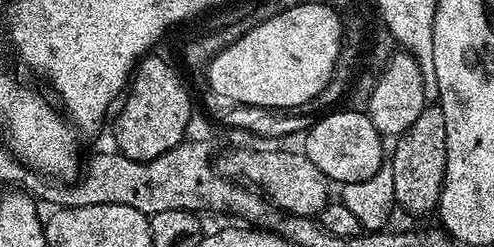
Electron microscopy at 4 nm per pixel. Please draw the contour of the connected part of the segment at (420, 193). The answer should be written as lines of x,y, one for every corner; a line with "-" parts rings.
425,106
422,114
395,141
396,149
391,149
390,165
393,168
394,194
397,205
416,216
427,212
435,213
444,189
444,175
448,151
446,150
446,118
439,106

